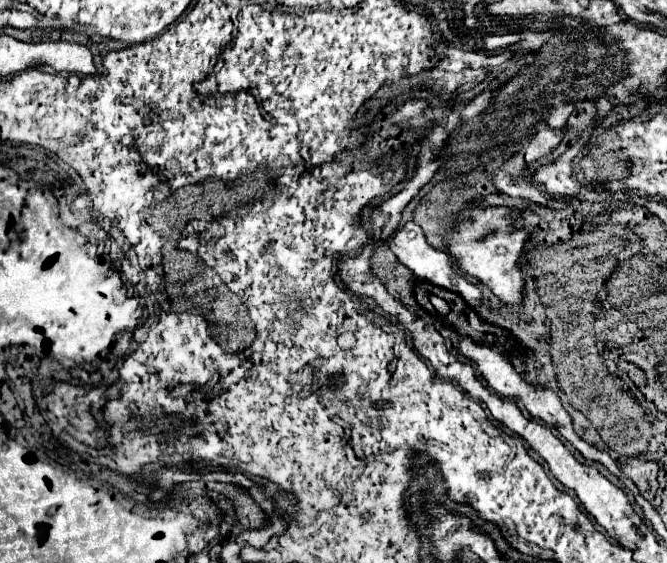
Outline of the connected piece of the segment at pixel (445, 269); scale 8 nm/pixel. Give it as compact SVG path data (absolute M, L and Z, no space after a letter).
M410 221L410 223L406 223L402 229L398 229L398 231L396 231L396 243L388 243L388 245L390 245L390 249L396 253L398 261L404 263L418 279L428 281L428 283L432 283L432 285L438 285L438 287L442 287L442 289L448 289L448 291L452 291L452 293L458 293L472 309L476 309L476 307L480 307L480 305L484 303L482 291L480 291L474 283L470 283L468 279L464 279L460 273L454 271L454 267L452 267L452 263L450 263L450 255L448 255L446 251L434 249L434 247L426 241L426 235L424 235L422 227L416 225L414 221Z

